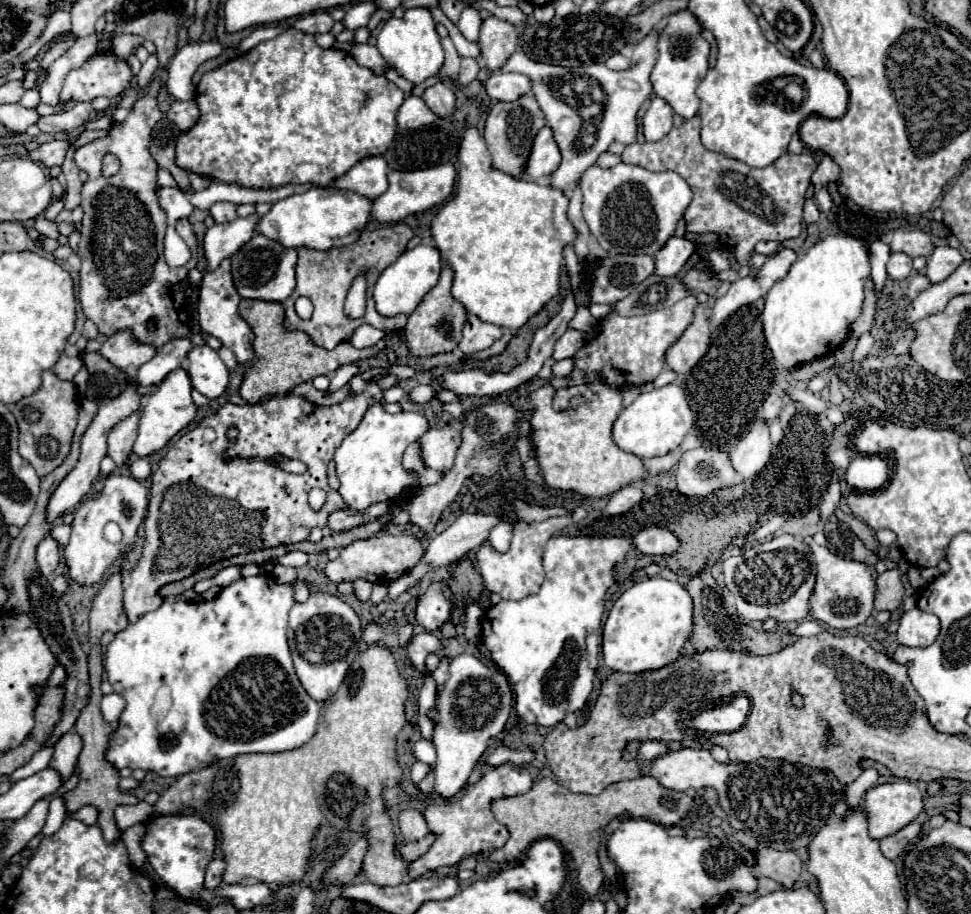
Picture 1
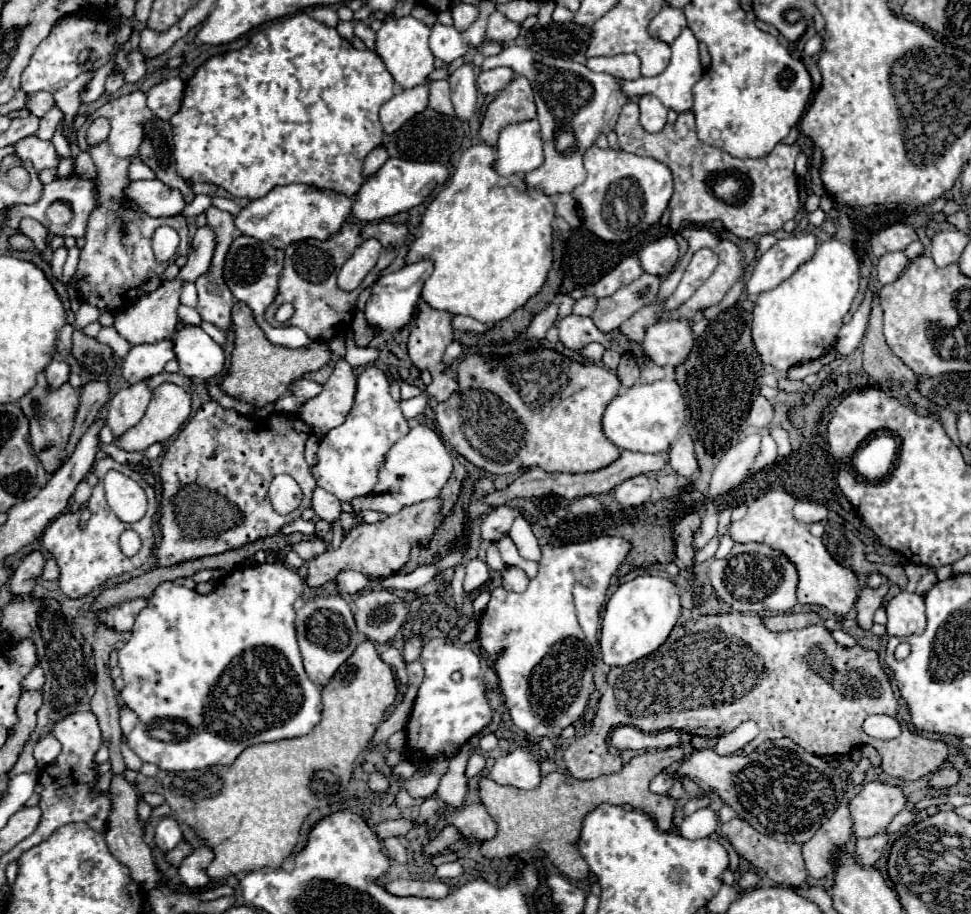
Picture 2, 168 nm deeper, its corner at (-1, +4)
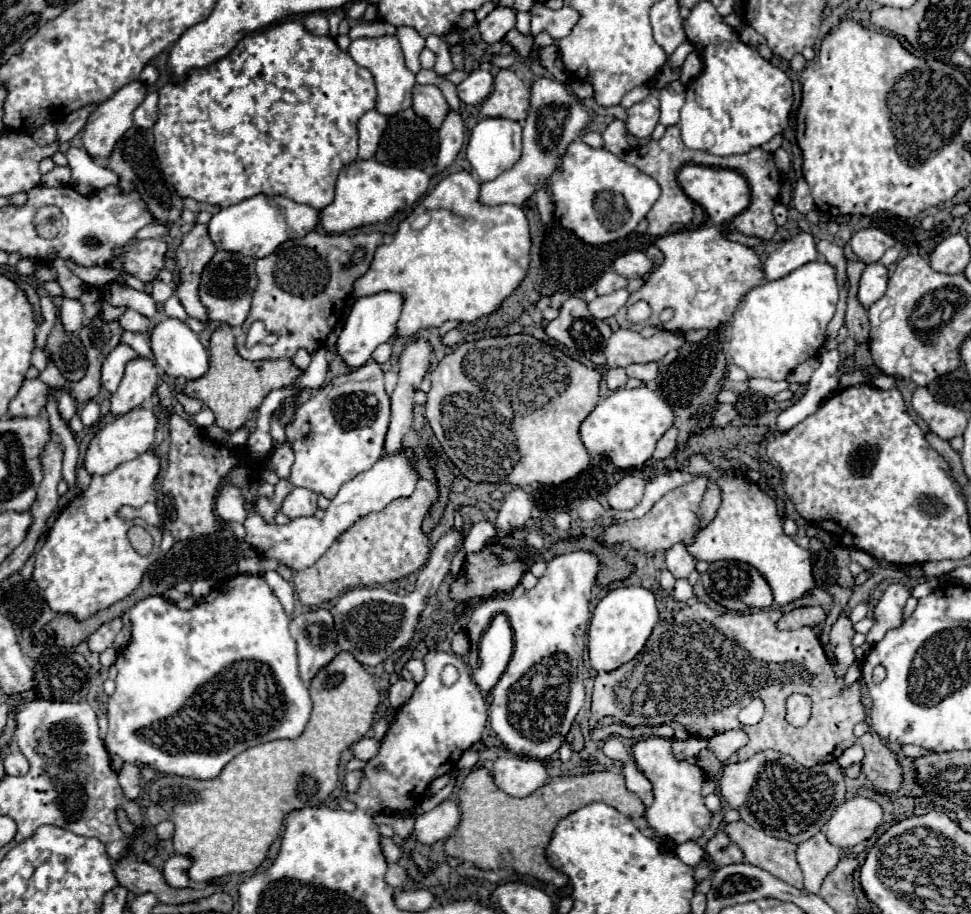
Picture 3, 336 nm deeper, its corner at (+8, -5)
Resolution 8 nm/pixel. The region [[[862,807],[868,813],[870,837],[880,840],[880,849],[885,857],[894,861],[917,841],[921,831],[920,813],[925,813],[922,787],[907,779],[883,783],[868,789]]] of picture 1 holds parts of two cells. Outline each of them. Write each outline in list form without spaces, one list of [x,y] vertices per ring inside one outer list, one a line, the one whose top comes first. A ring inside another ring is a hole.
[[[907,779],[883,783],[868,789],[862,807],[868,813],[868,831],[873,839],[884,839],[897,833],[912,821],[920,819],[920,813],[925,813],[925,799],[922,787]]]
[[[920,819],[914,820],[897,833],[880,839],[880,849],[883,855],[891,859],[891,861],[898,859],[913,842],[917,841],[921,833],[921,825],[922,821]]]

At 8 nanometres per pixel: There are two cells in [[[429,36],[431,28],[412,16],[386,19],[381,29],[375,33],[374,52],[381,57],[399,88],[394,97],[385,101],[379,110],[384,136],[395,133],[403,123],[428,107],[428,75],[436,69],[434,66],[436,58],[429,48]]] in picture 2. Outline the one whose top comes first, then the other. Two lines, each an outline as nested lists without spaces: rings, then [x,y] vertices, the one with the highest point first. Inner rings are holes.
[[[412,16],[386,19],[381,29],[375,33],[374,52],[381,57],[399,89],[412,89],[423,84],[428,81],[428,75],[436,69],[436,58],[429,48],[429,36],[431,28]]]
[[[429,81],[412,89],[399,89],[394,97],[385,101],[379,110],[379,120],[384,136],[389,136],[401,128],[403,123],[428,107]]]

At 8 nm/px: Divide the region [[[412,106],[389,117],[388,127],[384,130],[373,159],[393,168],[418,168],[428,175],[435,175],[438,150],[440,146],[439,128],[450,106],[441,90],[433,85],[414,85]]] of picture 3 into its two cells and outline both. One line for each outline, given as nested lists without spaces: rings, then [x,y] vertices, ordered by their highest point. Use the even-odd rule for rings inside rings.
[[[417,83],[412,90],[412,100],[411,108],[417,116],[424,118],[432,128],[439,129],[450,109],[441,90],[433,85]]]
[[[410,107],[389,117],[388,127],[384,130],[373,159],[393,168],[418,168],[432,176],[437,174],[435,167],[439,146],[439,129],[432,128]]]

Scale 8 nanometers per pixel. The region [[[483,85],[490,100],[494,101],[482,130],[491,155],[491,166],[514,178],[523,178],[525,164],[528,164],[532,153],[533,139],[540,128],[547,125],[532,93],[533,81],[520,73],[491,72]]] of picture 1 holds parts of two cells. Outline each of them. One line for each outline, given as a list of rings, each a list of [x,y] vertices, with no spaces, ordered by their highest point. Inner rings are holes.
[[[491,72],[483,85],[490,100],[513,102],[532,94],[533,81],[520,73]]]
[[[533,93],[513,102],[494,102],[482,130],[491,155],[491,166],[514,178],[523,178],[525,164],[528,164],[529,155],[532,153],[533,139],[540,128],[546,125],[544,113]]]

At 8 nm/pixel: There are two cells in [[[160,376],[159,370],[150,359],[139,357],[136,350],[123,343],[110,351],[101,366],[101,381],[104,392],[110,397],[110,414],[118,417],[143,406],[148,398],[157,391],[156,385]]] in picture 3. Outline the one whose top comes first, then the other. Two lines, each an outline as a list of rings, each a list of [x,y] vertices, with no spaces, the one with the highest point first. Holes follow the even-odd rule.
[[[123,343],[118,344],[110,351],[101,366],[101,381],[104,392],[111,395],[118,390],[126,371],[126,365],[138,357],[136,350]]]
[[[138,357],[126,365],[126,371],[116,392],[110,397],[110,414],[118,417],[143,406],[157,391],[159,370],[150,359]]]

